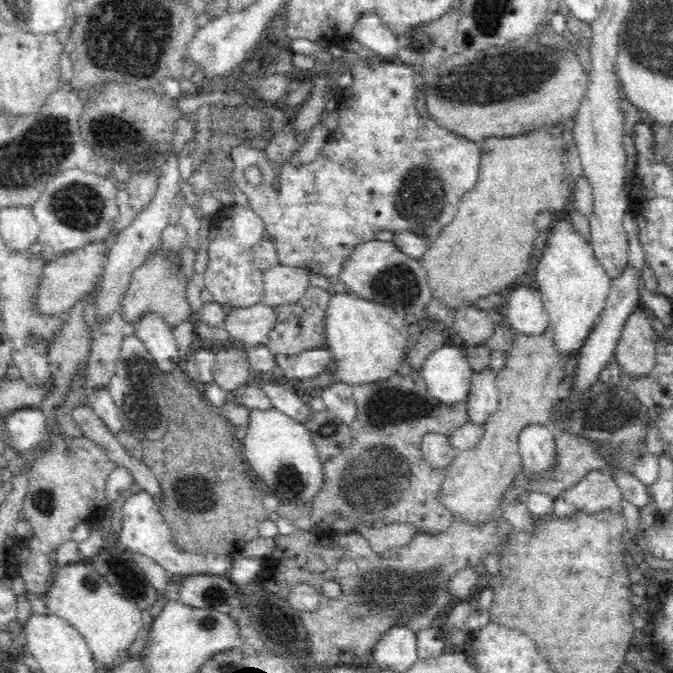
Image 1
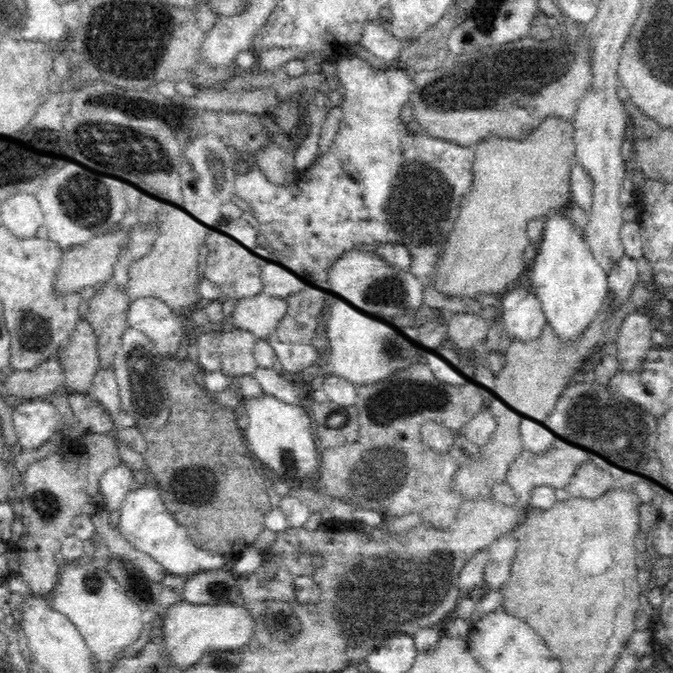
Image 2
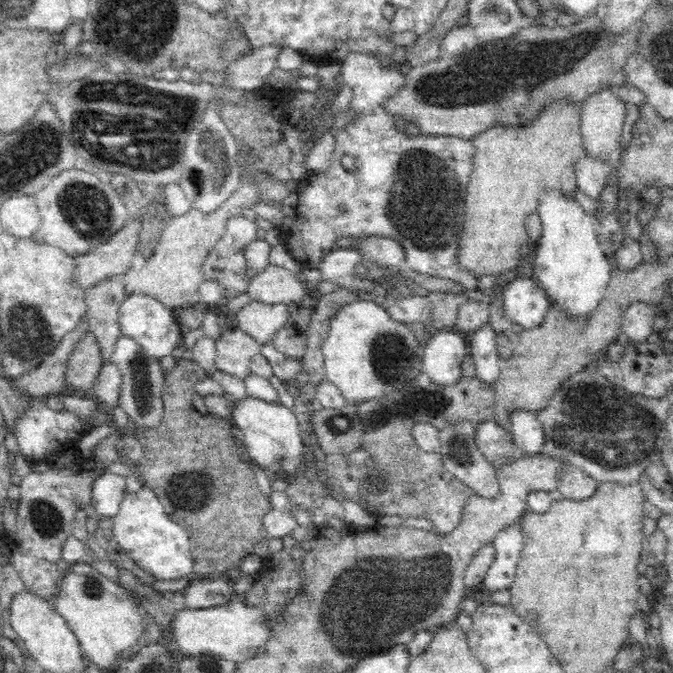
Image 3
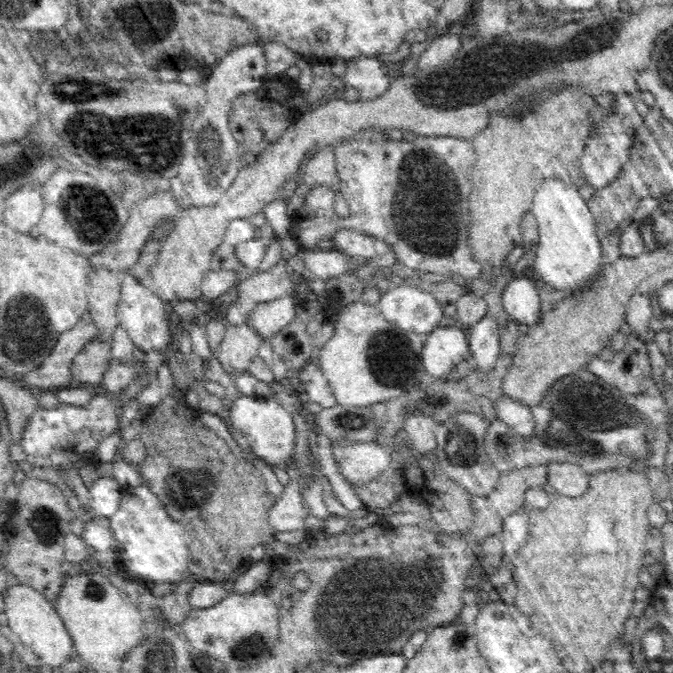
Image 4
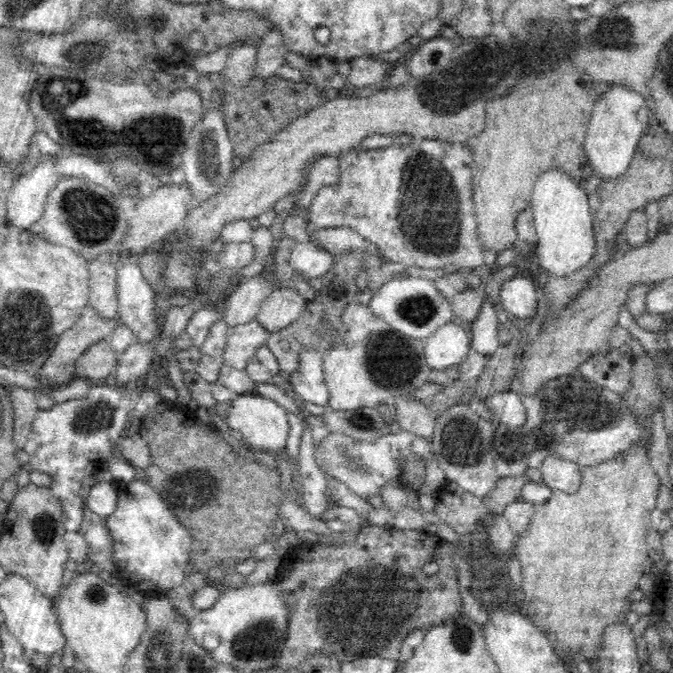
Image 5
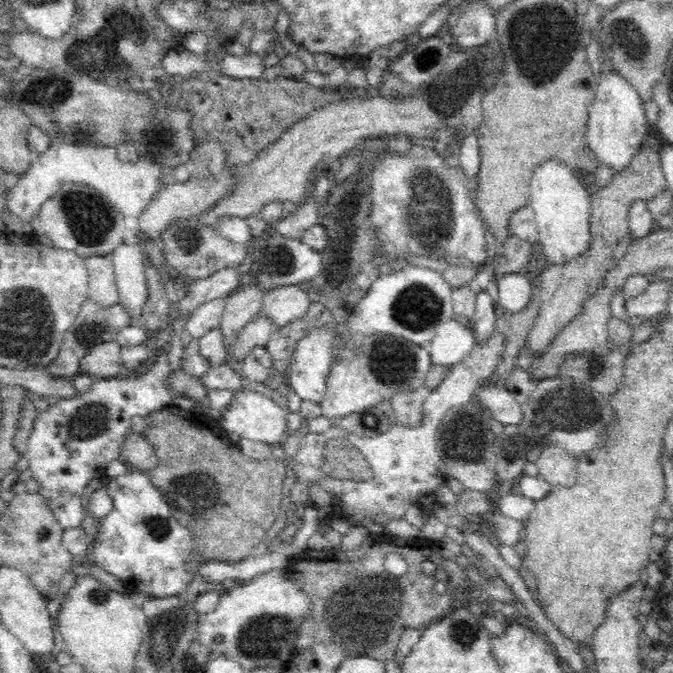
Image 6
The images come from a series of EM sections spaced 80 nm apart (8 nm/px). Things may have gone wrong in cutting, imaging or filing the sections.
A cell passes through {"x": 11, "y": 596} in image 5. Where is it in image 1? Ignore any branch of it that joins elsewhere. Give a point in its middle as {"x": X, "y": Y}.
{"x": 62, "y": 652}

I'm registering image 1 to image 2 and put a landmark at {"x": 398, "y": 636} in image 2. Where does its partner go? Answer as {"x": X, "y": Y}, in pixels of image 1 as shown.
{"x": 397, "y": 639}

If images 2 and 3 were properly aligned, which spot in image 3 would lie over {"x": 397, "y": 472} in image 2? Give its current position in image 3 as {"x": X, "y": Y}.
{"x": 394, "y": 478}

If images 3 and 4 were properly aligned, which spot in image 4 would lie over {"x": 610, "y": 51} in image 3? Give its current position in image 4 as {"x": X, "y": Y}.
{"x": 610, "y": 51}

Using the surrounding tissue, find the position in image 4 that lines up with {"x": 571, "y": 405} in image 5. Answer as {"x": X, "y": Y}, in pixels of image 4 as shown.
{"x": 571, "y": 405}

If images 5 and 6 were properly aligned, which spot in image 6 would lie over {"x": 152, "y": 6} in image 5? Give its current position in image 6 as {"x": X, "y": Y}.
{"x": 152, "y": 6}

